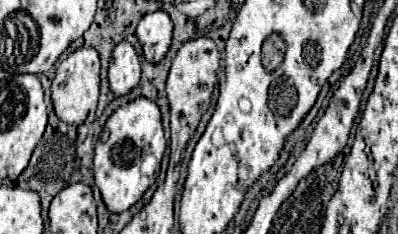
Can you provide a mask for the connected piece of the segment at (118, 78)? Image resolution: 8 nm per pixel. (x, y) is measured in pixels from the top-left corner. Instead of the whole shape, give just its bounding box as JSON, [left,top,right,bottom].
[108,41,140,95]

